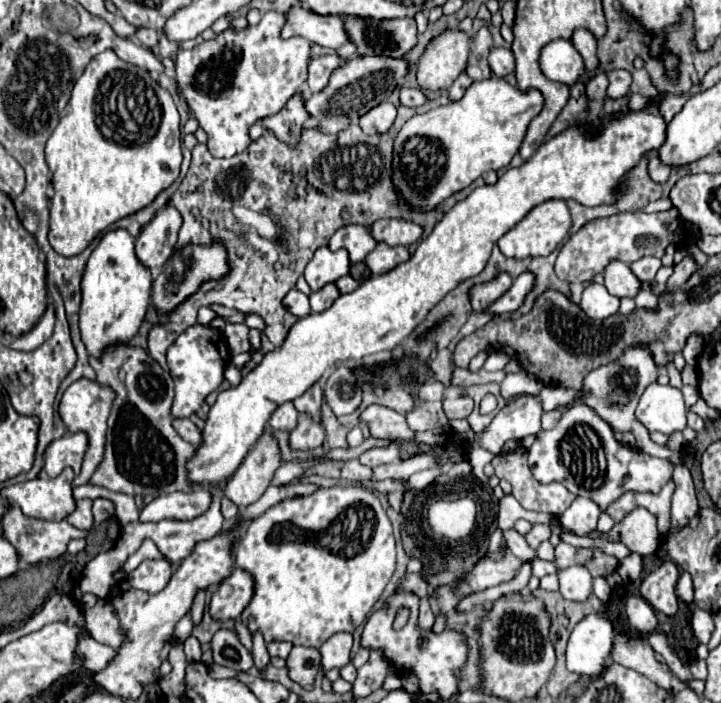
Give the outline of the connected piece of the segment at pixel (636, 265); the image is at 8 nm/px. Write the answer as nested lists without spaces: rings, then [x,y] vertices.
[[[644,256],[644,258],[640,258],[638,262],[632,262],[632,264],[630,264],[632,272],[636,274],[636,278],[638,278],[640,282],[652,282],[660,266],[662,266],[660,258],[652,258],[652,256]]]

